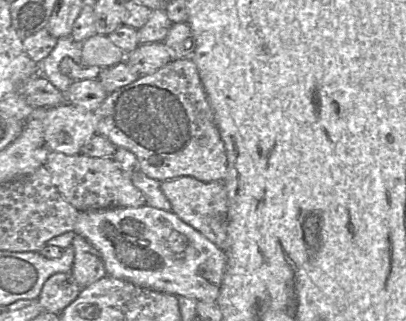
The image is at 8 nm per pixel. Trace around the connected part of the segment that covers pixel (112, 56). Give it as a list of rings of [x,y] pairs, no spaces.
[[[94,34],[82,42],[82,63],[89,66],[109,67],[125,58],[125,51],[107,35]]]

